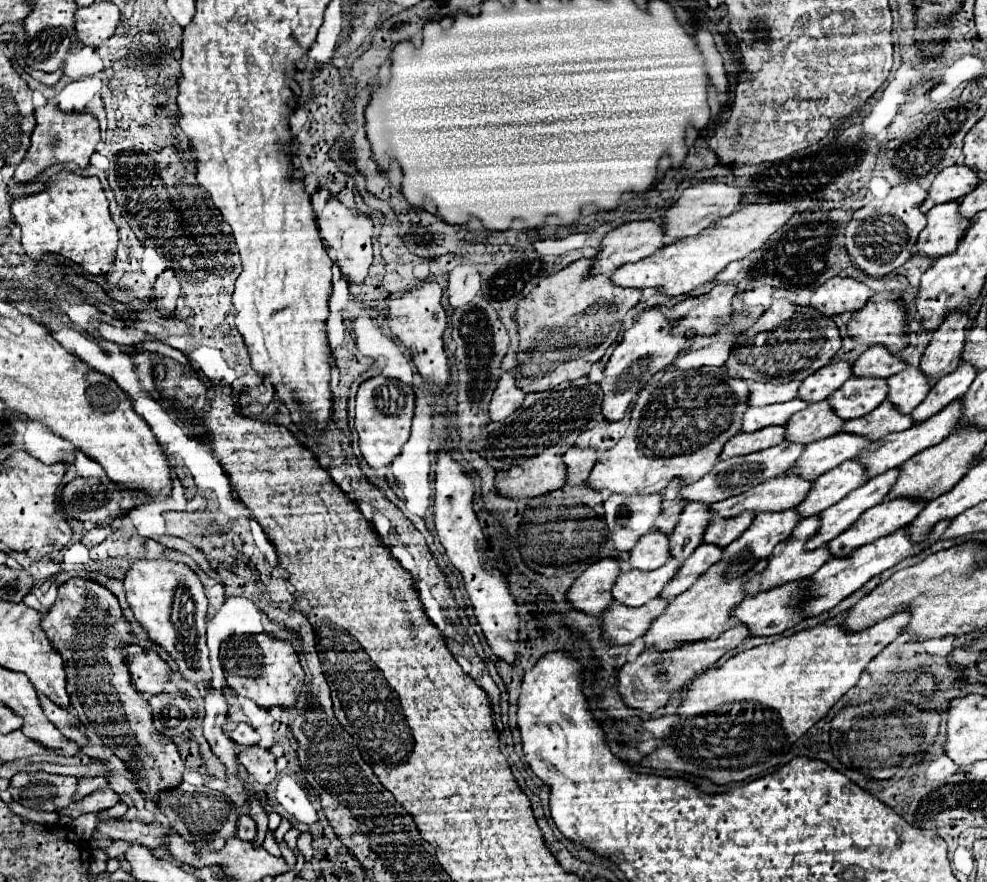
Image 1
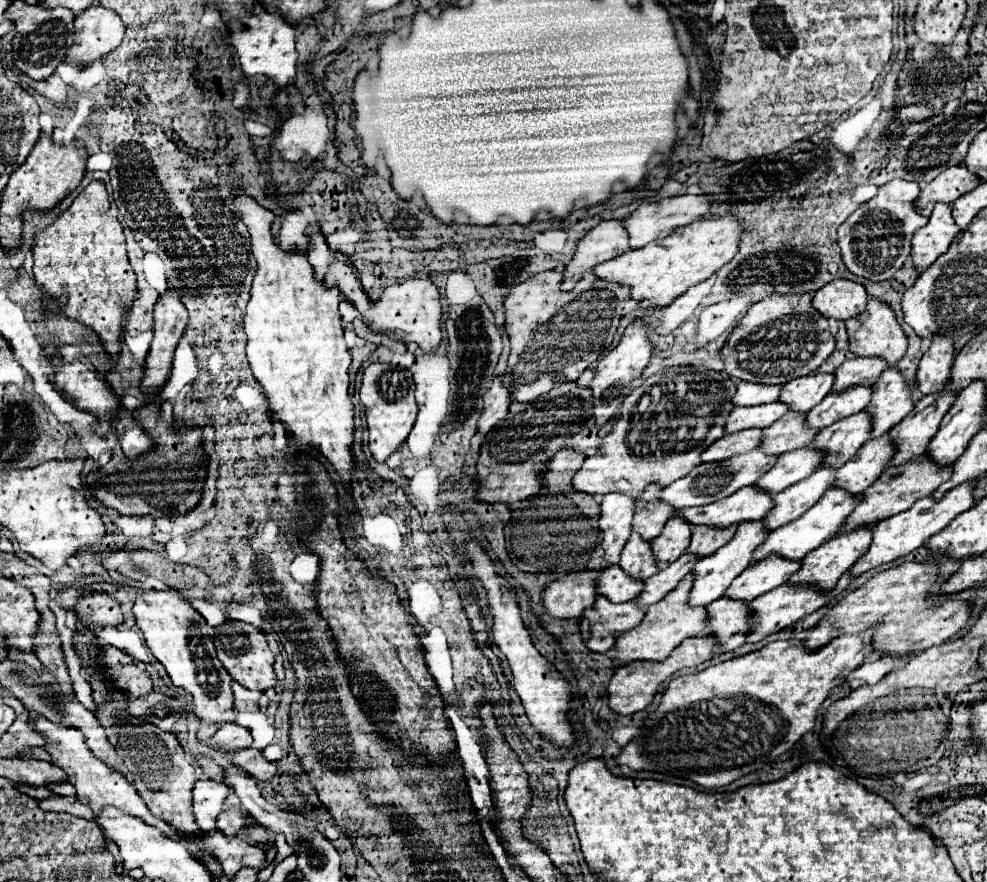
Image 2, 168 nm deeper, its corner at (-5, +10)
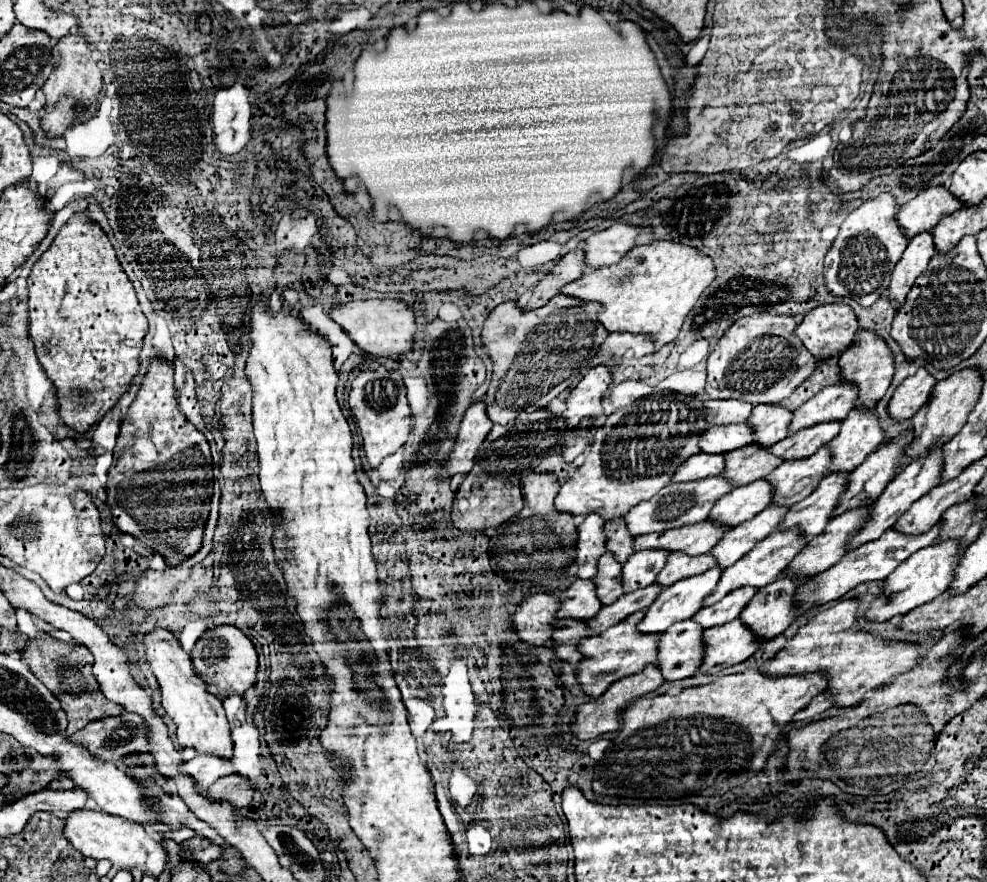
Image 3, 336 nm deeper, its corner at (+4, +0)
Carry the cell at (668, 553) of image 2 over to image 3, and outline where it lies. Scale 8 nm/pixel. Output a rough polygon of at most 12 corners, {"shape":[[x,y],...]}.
{"shape":[[635,551],[623,565],[625,593],[651,585],[669,551]]}

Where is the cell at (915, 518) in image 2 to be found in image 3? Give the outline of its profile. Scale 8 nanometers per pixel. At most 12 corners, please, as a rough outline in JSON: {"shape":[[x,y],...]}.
{"shape":[[943,527],[921,535],[885,531],[797,589],[809,609],[855,585],[885,579]]}

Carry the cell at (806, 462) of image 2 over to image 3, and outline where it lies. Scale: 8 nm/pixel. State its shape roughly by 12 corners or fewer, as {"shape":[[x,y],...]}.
{"shape":[[757,479],[723,495],[709,519],[735,527],[773,503],[773,485]]}

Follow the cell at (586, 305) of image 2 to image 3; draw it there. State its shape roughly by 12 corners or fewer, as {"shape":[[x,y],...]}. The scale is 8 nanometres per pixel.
{"shape":[[601,303],[497,305],[487,405],[525,407],[587,367]]}

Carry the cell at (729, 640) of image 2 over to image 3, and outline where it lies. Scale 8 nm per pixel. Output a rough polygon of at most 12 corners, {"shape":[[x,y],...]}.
{"shape":[[685,619],[663,633],[657,665],[667,681],[695,675],[703,627]]}

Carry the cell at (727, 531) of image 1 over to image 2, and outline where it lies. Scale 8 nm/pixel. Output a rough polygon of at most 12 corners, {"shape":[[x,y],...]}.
{"shape":[[692,527],[686,553],[708,557],[726,545],[734,529]]}

